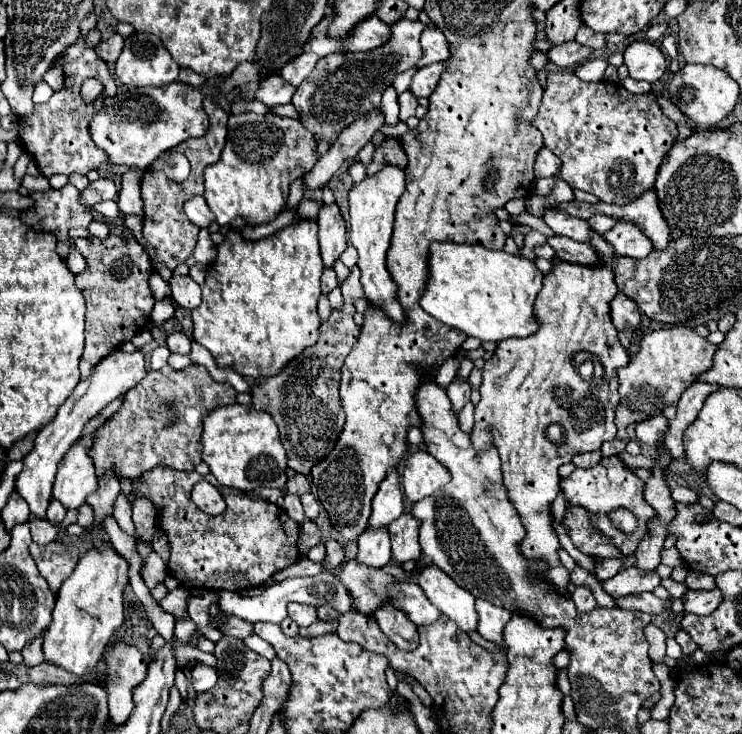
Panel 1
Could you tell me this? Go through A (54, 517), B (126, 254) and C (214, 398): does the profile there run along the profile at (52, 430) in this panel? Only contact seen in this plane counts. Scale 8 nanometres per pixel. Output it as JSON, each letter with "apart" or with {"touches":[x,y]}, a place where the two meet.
{"A":{"touches":[47,507]},"B":{"touches":[98,362]},"C":{"touches":[136,384]}}

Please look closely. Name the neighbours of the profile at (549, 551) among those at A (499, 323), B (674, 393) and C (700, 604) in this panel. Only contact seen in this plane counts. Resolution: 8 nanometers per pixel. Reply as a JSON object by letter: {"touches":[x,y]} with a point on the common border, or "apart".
{"A":{"touches":[534,315]},"B":{"touches":[619,396]},"C":"apart"}

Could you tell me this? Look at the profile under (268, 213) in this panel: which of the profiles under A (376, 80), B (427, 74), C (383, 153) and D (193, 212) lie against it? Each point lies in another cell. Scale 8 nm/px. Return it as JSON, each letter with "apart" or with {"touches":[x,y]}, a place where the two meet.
{"A":{"touches":[307,129]},"B":"apart","C":"apart","D":{"touches":[209,207]}}

